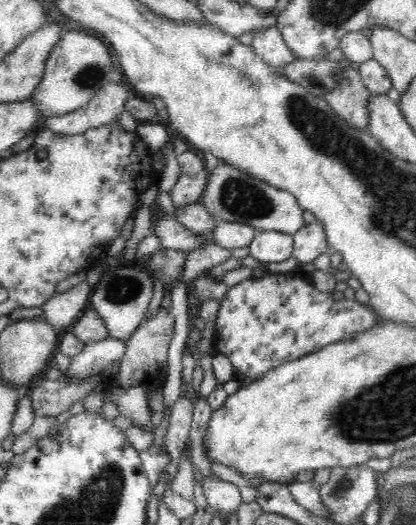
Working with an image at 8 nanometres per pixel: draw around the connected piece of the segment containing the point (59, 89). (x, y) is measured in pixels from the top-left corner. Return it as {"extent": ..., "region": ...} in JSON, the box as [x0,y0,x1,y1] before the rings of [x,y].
{"extent":[30,29,115,117],"region":[[[84,29],[64,32],[46,59],[38,87],[30,95],[38,104],[40,117],[70,113],[85,106],[99,89],[111,83],[112,71],[115,69],[113,63],[110,45],[102,38]]]}

